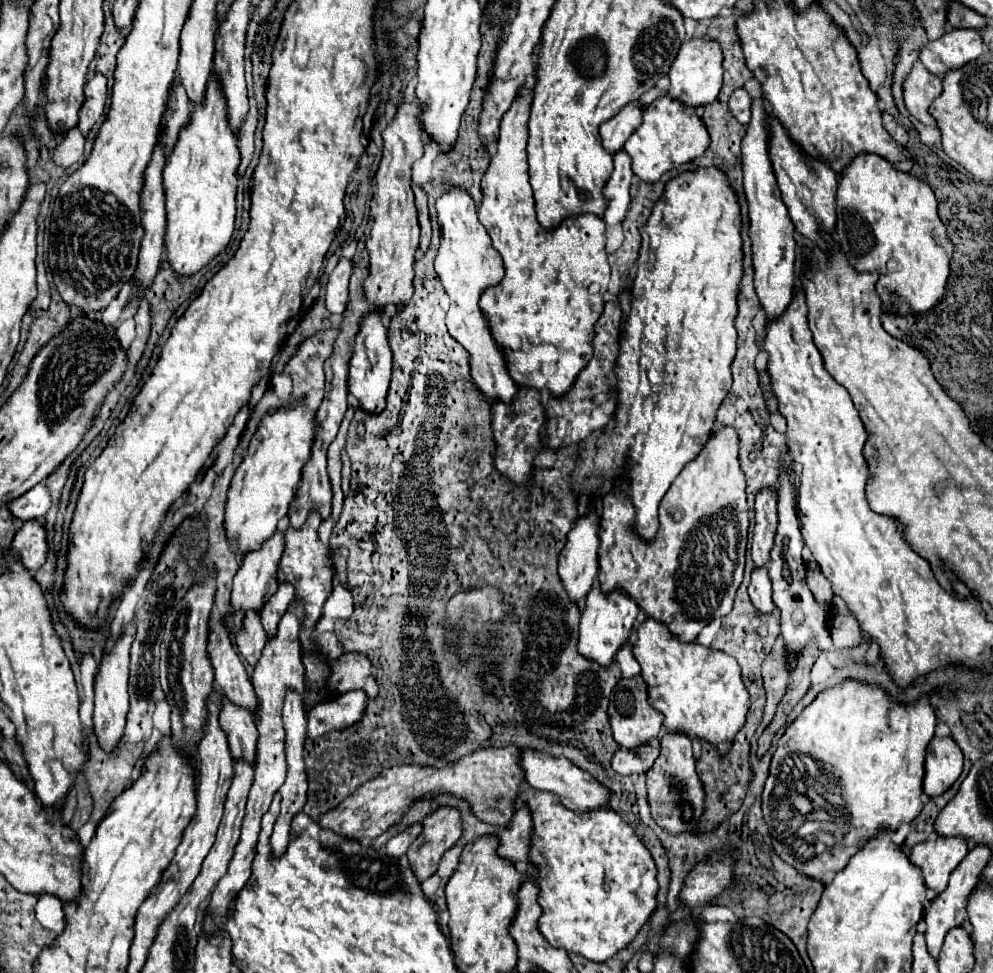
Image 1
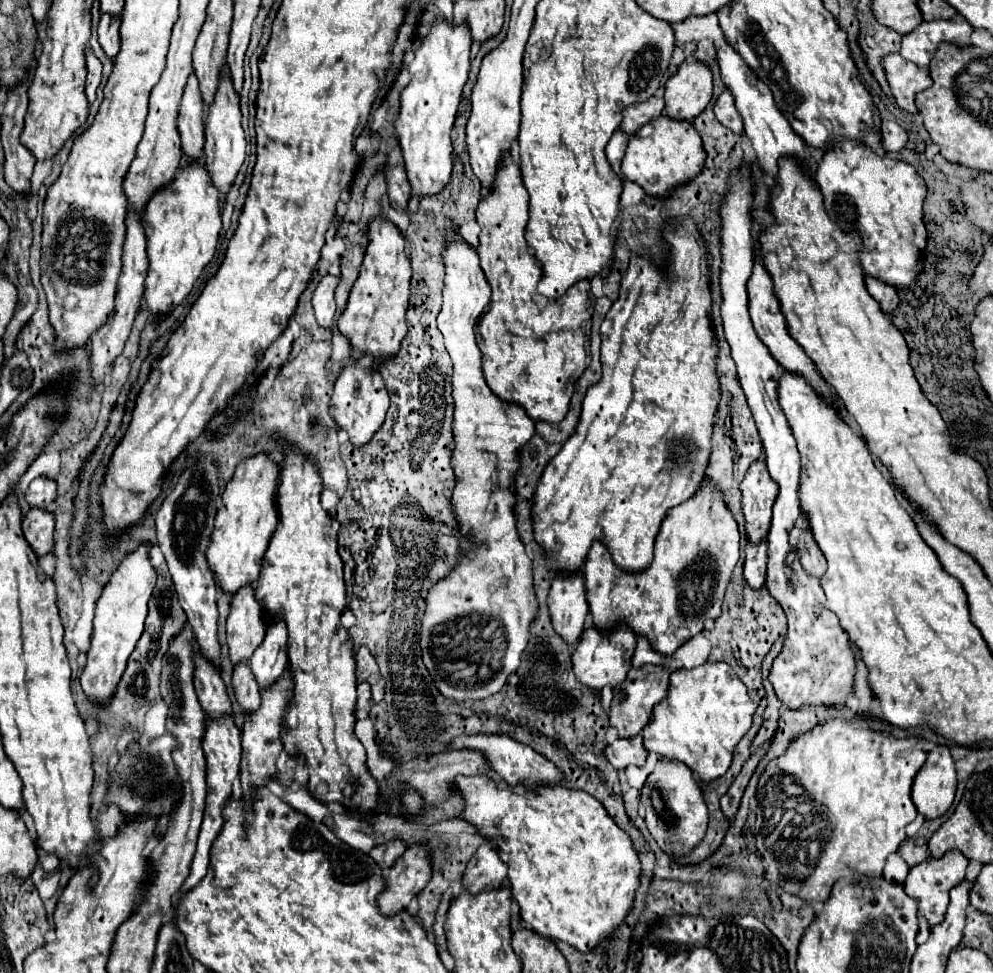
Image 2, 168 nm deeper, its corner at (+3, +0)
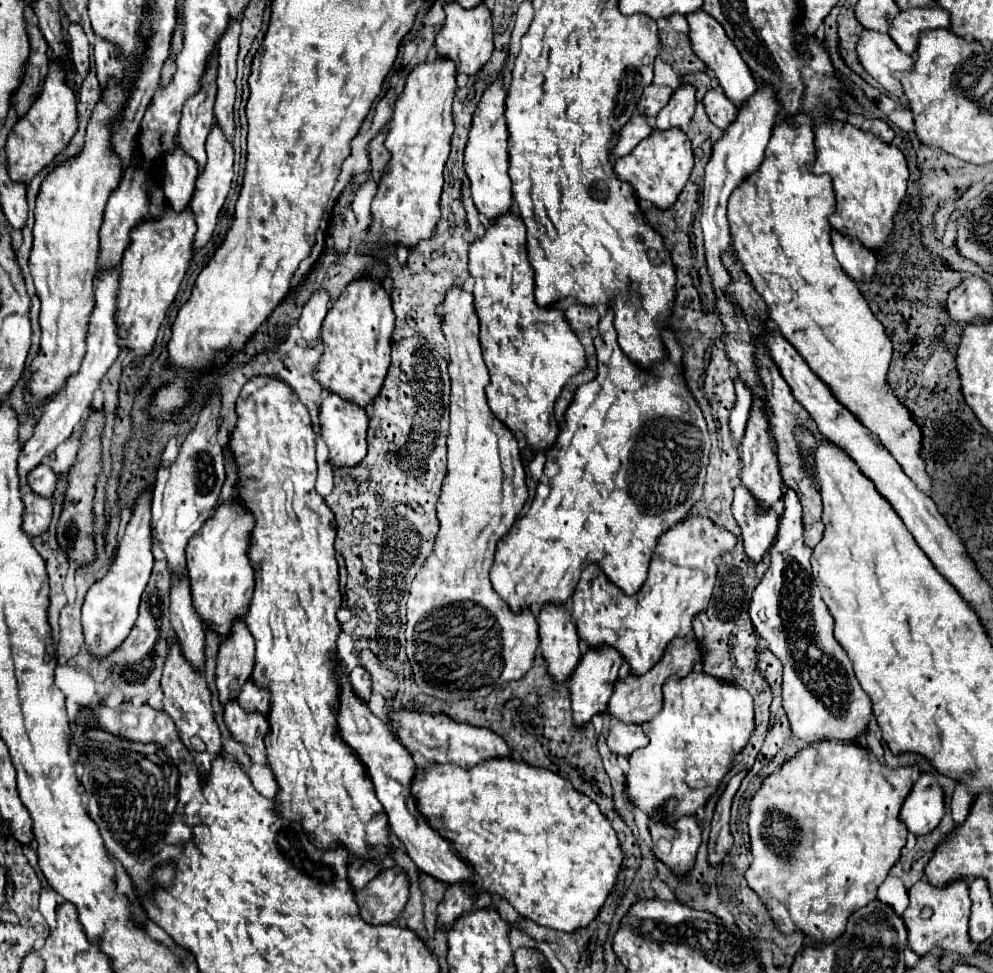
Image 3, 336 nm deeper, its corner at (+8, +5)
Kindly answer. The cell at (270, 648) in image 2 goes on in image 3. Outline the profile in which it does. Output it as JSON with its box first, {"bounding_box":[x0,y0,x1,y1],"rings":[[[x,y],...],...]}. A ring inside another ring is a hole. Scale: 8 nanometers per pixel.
{"bounding_box":[238,678,270,714],"rings":[[[250,678],[242,686],[242,692],[238,694],[238,702],[246,710],[258,710],[262,714],[268,714],[268,710],[270,710],[270,692],[266,692],[264,688],[258,688],[258,684],[254,684],[254,680]]]}

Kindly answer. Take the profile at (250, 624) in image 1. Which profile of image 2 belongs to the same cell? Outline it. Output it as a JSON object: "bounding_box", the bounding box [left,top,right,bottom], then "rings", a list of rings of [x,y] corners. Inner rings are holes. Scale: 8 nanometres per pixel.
{"bounding_box":[233,665,261,715],"rings":[[[239,665],[239,669],[233,671],[233,693],[245,715],[251,715],[259,709],[261,695],[259,687],[255,685],[255,679],[251,677],[249,665]]]}

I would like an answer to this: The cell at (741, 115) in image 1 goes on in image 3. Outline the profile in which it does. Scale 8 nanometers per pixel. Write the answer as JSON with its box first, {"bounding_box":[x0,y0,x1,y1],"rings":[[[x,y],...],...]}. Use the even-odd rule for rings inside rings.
{"bounding_box":[704,86,738,130],"rings":[[[720,86],[710,88],[704,96],[704,106],[706,106],[706,114],[708,118],[720,128],[726,130],[728,124],[732,124],[734,116],[738,114],[738,108],[734,108],[734,104],[724,96],[724,90]]]}

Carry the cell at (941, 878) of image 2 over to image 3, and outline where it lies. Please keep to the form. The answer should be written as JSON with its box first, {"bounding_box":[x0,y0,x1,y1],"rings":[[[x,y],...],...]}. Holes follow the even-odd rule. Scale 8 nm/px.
{"bounding_box":[902,880,974,956],"rings":[[[920,880],[908,890],[910,904],[904,910],[902,918],[908,928],[908,944],[912,950],[922,956],[932,950],[934,944],[940,944],[944,952],[970,954],[974,952],[968,942],[968,914],[970,914],[970,898],[968,898],[968,882],[954,880],[954,884],[946,884],[946,888],[934,888],[928,880]]]}

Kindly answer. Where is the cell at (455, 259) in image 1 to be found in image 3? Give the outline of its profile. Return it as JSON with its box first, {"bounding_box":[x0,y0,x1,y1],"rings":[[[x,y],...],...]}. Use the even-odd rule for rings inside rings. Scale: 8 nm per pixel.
{"bounding_box":[406,288,540,702],"rings":[[[450,288],[444,302],[438,306],[442,332],[450,346],[450,434],[448,434],[448,474],[442,484],[436,510],[440,530],[436,536],[434,552],[428,556],[424,568],[416,574],[410,586],[408,622],[406,622],[406,654],[412,664],[414,678],[424,694],[444,702],[480,698],[490,694],[504,682],[522,678],[538,654],[540,636],[536,614],[530,608],[514,612],[492,588],[490,568],[494,564],[496,546],[514,526],[526,498],[526,474],[518,440],[506,424],[502,424],[486,402],[484,388],[488,384],[488,370],[482,360],[478,342],[478,316],[474,296],[464,288]]]}

